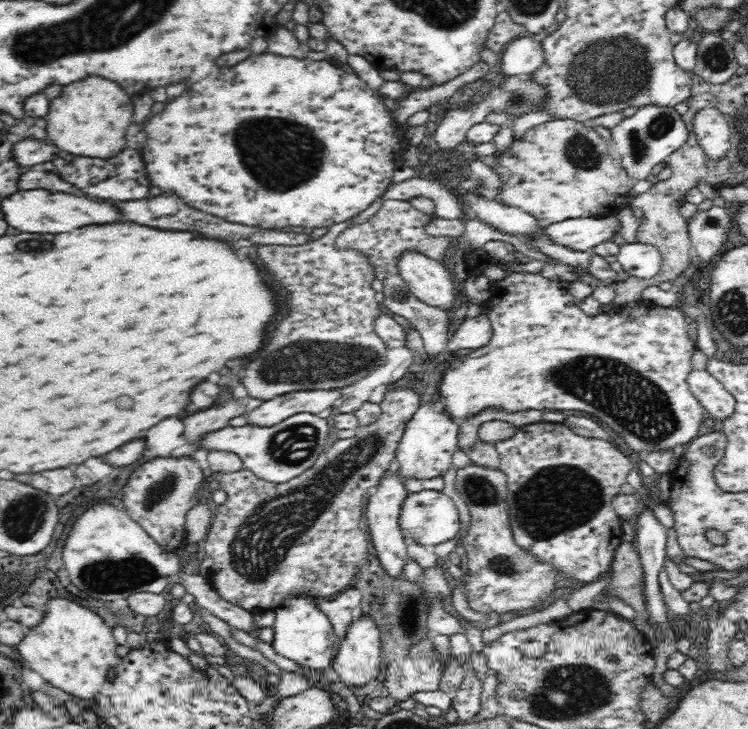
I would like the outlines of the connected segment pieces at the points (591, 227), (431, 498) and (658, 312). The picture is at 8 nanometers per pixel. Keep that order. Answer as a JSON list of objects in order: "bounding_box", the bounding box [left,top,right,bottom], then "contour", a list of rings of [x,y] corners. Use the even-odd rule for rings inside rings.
[{"bounding_box":[540,216,620,251],"contour":[[[615,216],[605,218],[567,219],[546,226],[540,235],[554,245],[570,251],[592,251],[594,246],[612,239],[620,225]]]},{"bounding_box":[399,489,460,546],"contour":[[[426,489],[411,492],[404,499],[399,514],[399,525],[403,536],[413,538],[422,546],[435,546],[440,542],[446,542],[446,540],[452,541],[458,532],[460,521],[456,504],[448,494],[444,494],[443,491]]]},{"bounding_box":[439,272,707,458],"contour":[[[516,272],[510,275],[506,274],[505,277],[499,282],[492,282],[491,297],[484,304],[487,308],[488,318],[493,326],[491,339],[473,353],[454,360],[441,380],[439,390],[442,394],[441,399],[446,404],[444,410],[446,410],[448,415],[454,415],[456,420],[460,421],[464,417],[470,416],[486,407],[502,407],[502,410],[506,409],[506,411],[532,408],[565,413],[569,413],[572,410],[582,410],[582,412],[592,414],[593,418],[596,416],[596,420],[600,420],[604,428],[612,429],[618,436],[623,438],[626,446],[634,452],[633,454],[637,458],[642,457],[645,453],[666,452],[666,450],[674,450],[676,446],[685,446],[701,434],[700,426],[702,426],[707,414],[700,401],[692,394],[687,383],[687,376],[692,372],[690,359],[698,348],[686,337],[689,319],[678,307],[661,307],[640,298],[631,307],[618,307],[616,310],[608,309],[604,312],[590,315],[582,310],[580,300],[574,298],[567,290],[566,285],[563,285],[560,281],[552,282],[552,280],[546,280],[539,272]],[[578,388],[580,390],[590,390],[592,388],[594,392],[566,392],[566,390],[578,390]]]}]

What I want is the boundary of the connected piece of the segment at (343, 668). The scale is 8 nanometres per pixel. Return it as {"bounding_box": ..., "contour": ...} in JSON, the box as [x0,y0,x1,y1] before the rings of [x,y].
{"bounding_box":[331,614,381,690],"contour":[[[356,614],[348,634],[338,644],[331,666],[342,682],[356,690],[380,673],[381,642],[378,629],[369,616]]]}

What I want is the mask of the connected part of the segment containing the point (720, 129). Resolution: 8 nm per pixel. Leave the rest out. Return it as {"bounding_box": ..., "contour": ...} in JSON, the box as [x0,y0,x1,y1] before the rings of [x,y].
{"bounding_box":[692,108,731,160],"contour":[[[715,108],[700,110],[692,120],[693,139],[704,147],[710,160],[719,160],[730,148],[731,128],[724,115]]]}

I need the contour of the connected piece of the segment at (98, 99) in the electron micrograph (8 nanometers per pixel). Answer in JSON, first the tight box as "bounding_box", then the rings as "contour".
{"bounding_box":[48,75,134,159],"contour":[[[100,75],[84,76],[84,80],[76,80],[72,84],[66,84],[62,88],[62,94],[54,100],[50,100],[48,108],[48,134],[50,140],[64,152],[72,152],[78,156],[92,156],[92,158],[103,159],[113,157],[122,152],[126,143],[126,128],[134,123],[133,94],[120,86],[120,83],[106,79]]]}

